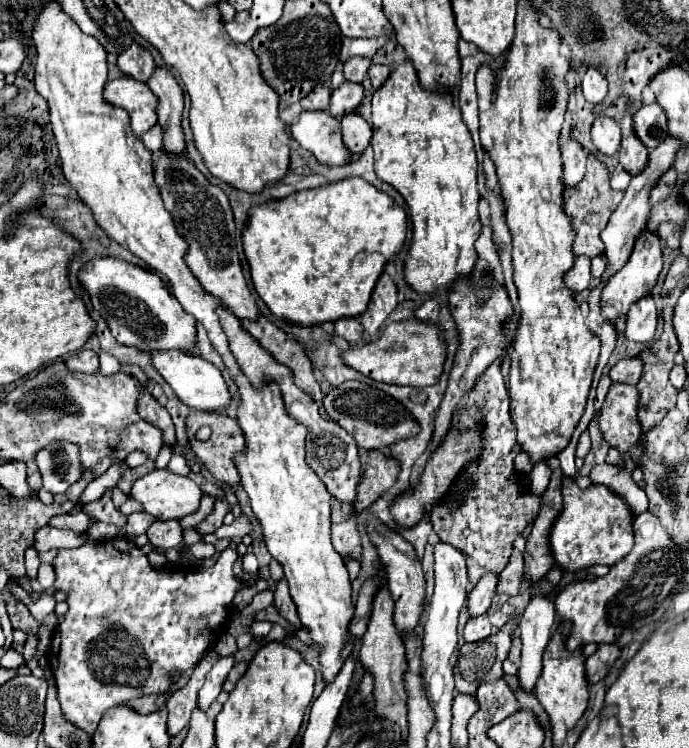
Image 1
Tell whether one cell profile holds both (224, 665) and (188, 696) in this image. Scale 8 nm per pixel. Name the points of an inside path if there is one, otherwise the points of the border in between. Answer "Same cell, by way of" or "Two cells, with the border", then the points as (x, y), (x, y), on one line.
Two cells, with the border (197, 707), (198, 692), (204, 685), (206, 674), (218, 661), (219, 656)

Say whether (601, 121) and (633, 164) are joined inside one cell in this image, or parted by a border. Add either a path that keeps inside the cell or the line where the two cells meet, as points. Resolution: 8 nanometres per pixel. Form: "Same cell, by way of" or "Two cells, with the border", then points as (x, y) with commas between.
Two cells, with the border (615, 156), (618, 153), (621, 144), (621, 130), (618, 122)

